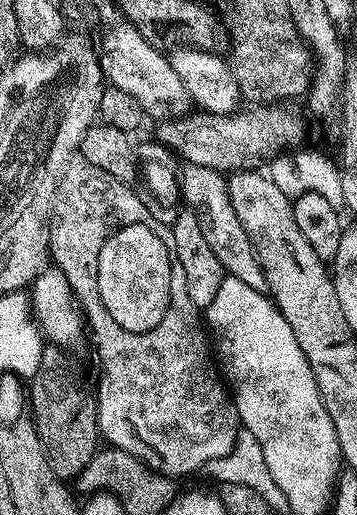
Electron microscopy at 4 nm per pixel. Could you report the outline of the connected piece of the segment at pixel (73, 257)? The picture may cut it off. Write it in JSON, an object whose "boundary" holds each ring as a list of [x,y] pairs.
{"boundary":[[[74,158],[68,163],[66,174],[59,177],[58,183],[54,189],[52,198],[52,229],[50,230],[50,238],[52,246],[50,249],[51,259],[54,261],[55,267],[60,269],[60,273],[66,278],[69,287],[72,288],[72,296],[78,305],[79,311],[82,313],[83,319],[86,321],[86,328],[92,331],[92,348],[96,351],[96,360],[100,363],[100,381],[94,384],[94,395],[96,398],[96,417],[98,418],[98,426],[100,427],[100,435],[111,447],[122,450],[126,454],[130,454],[134,459],[139,460],[146,468],[159,472],[161,476],[169,478],[177,478],[176,476],[188,476],[191,472],[207,469],[210,462],[214,462],[223,456],[229,456],[232,447],[236,441],[236,433],[238,431],[238,417],[230,399],[229,389],[226,387],[225,381],[222,379],[221,373],[218,371],[217,365],[214,363],[214,352],[210,347],[209,337],[206,335],[205,325],[202,323],[202,312],[194,306],[194,302],[190,302],[190,294],[186,294],[186,274],[182,274],[182,262],[176,263],[176,274],[174,274],[174,300],[168,306],[168,316],[162,322],[162,328],[144,328],[144,330],[132,330],[126,326],[114,326],[112,316],[108,316],[108,306],[104,302],[100,302],[98,292],[96,292],[96,284],[92,284],[92,260],[96,256],[96,250],[100,248],[102,240],[108,240],[110,236],[114,236],[118,230],[122,228],[138,228],[138,224],[146,222],[150,224],[160,238],[168,244],[174,246],[174,234],[171,227],[162,222],[158,222],[158,218],[154,218],[154,214],[150,214],[150,210],[144,205],[143,199],[139,195],[132,193],[133,189],[126,184],[119,184],[114,178],[110,178],[108,174],[102,170],[98,170],[98,166],[94,166],[90,162],[86,162],[83,158]]]}

